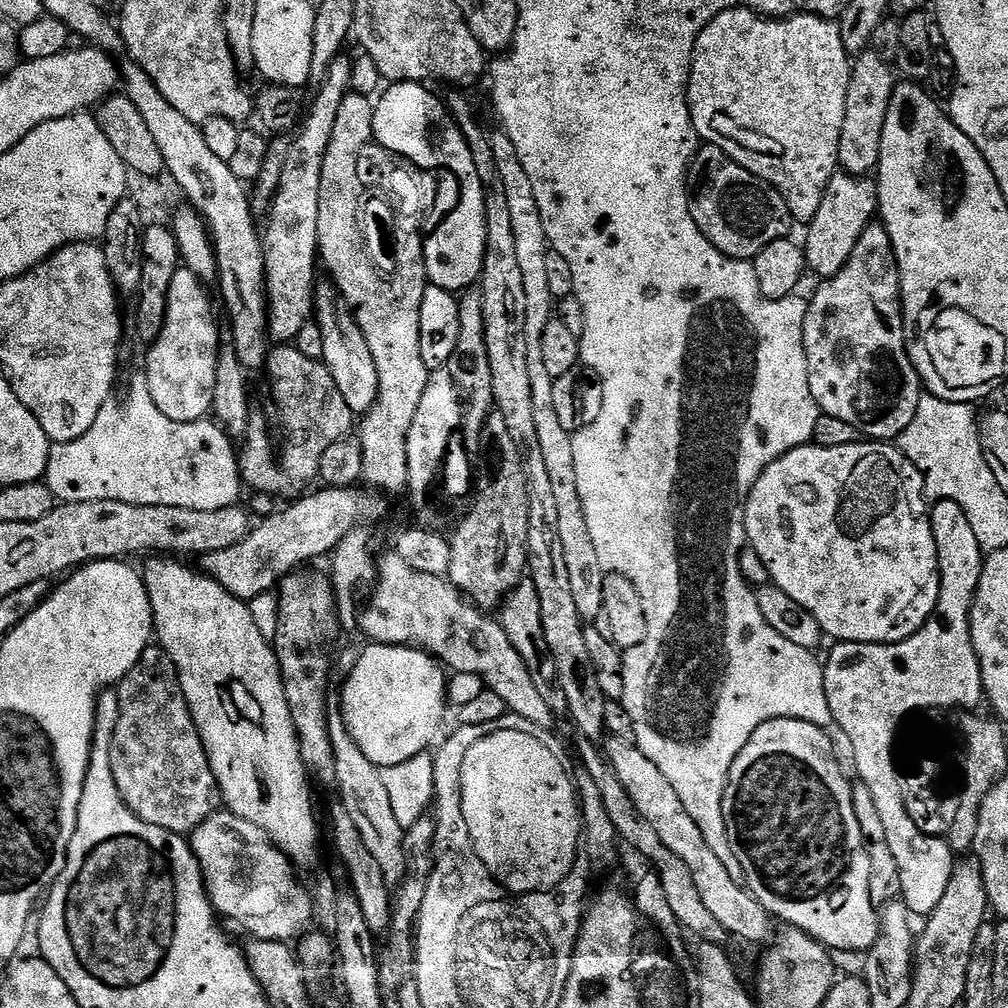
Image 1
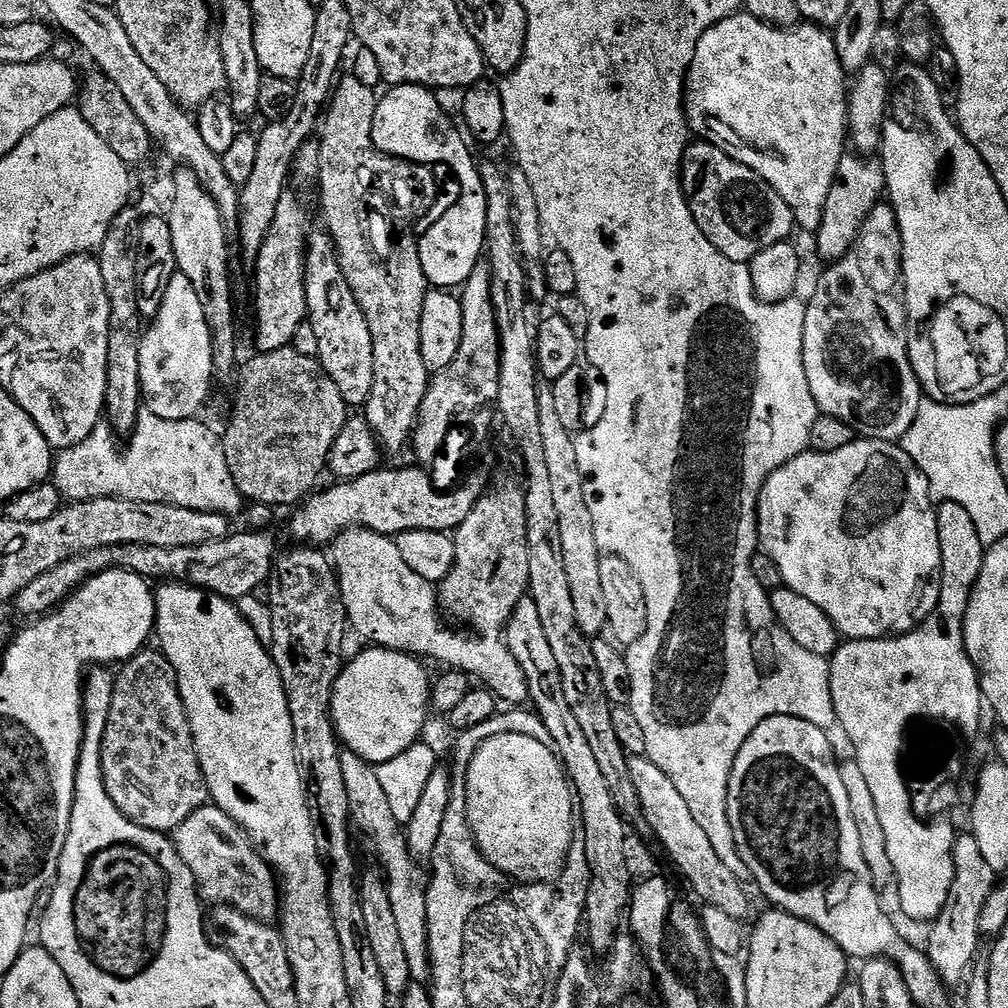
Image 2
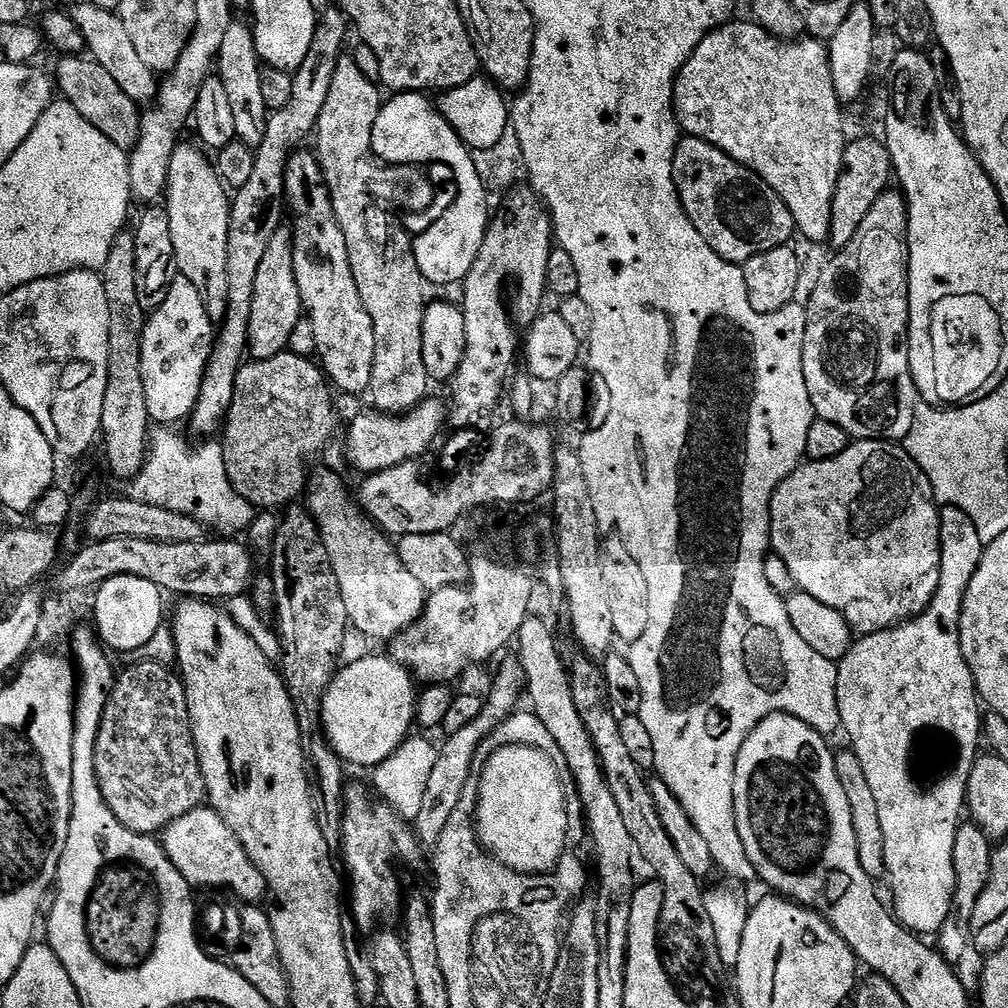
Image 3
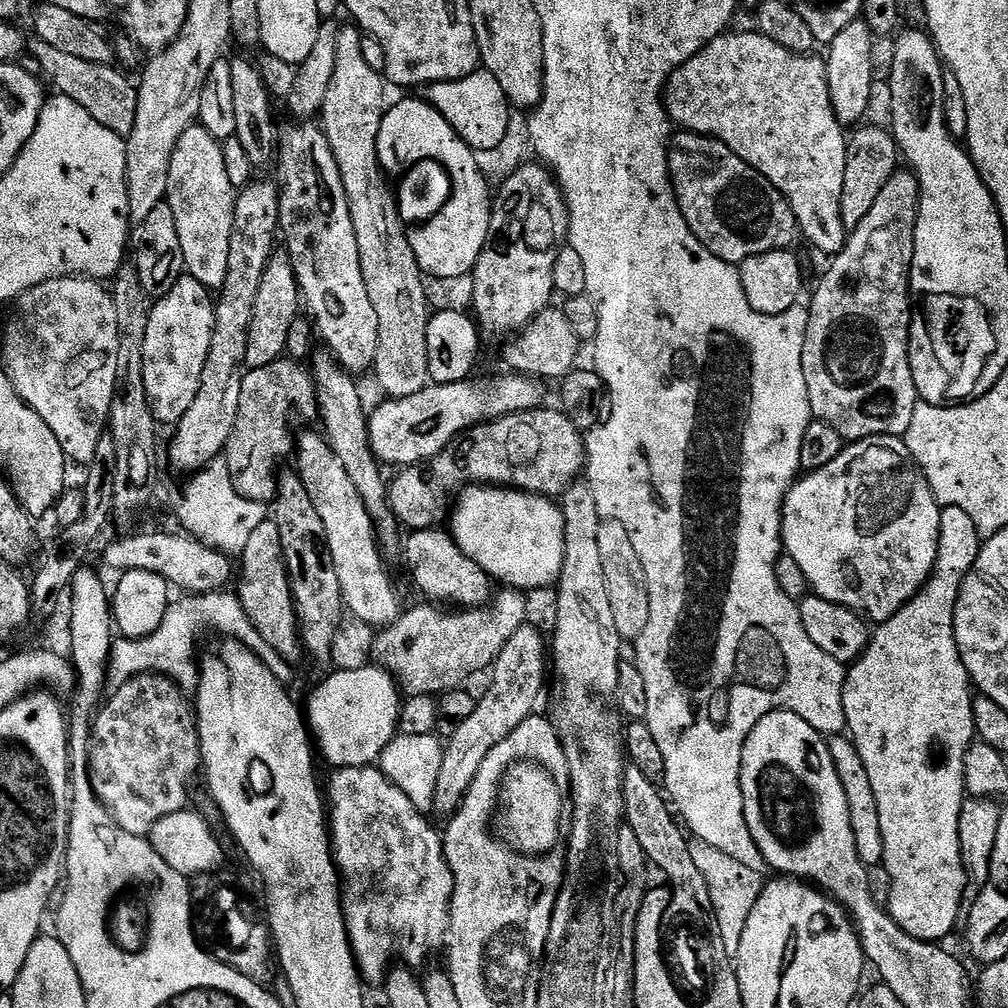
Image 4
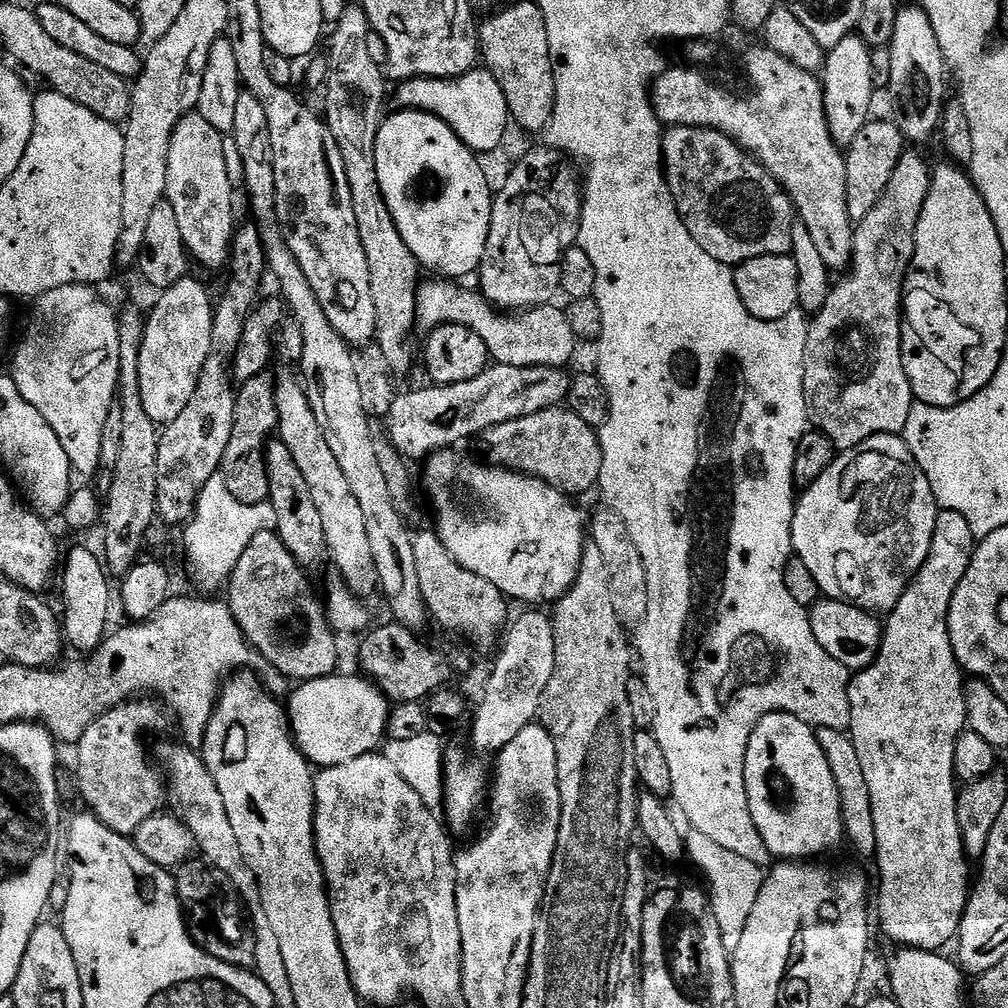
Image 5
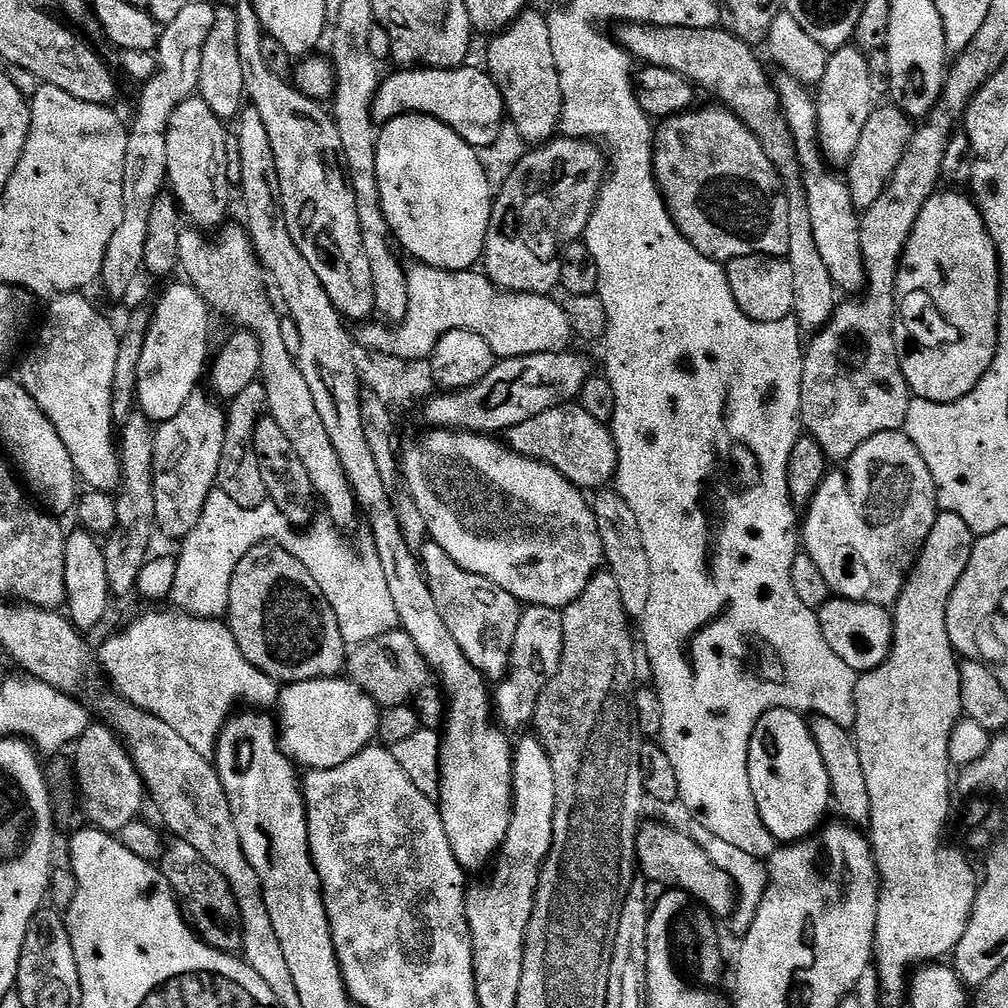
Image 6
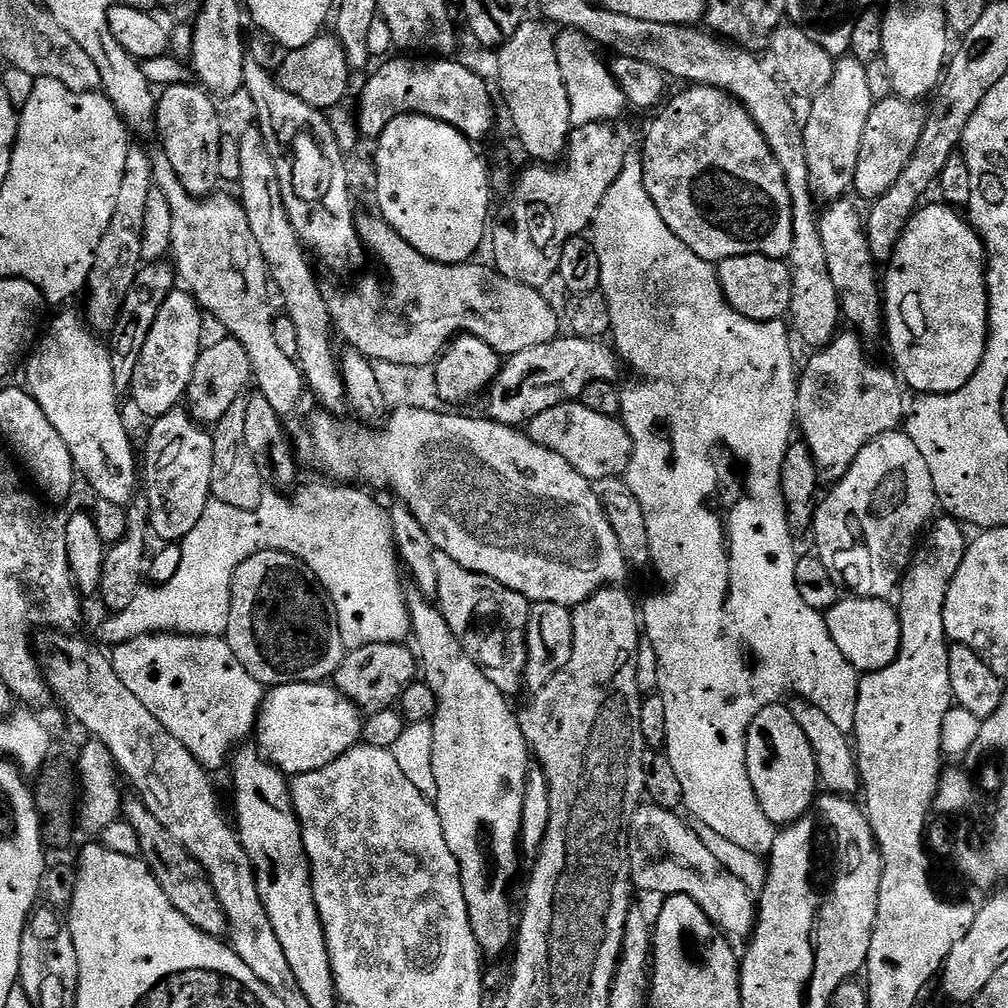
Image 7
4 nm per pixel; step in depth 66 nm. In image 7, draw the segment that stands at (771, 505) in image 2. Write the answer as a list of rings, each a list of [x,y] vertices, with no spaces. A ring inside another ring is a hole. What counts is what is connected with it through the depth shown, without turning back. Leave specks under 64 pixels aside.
[[[904,430],[887,432],[885,436],[879,436],[871,440],[858,454],[858,458],[854,458],[850,470],[846,470],[846,474],[841,480],[836,481],[827,491],[828,497],[826,497],[825,500],[823,497],[823,499],[817,503],[816,517],[812,523],[810,533],[811,539],[816,539],[815,555],[824,563],[826,570],[830,570],[830,574],[835,576],[837,581],[839,581],[847,591],[848,588],[852,591],[849,593],[851,593],[853,597],[866,600],[888,600],[889,597],[891,597],[891,592],[895,593],[897,589],[899,589],[900,581],[904,579],[904,574],[908,571],[914,559],[914,553],[918,547],[918,541],[921,539],[922,533],[933,523],[934,517],[937,515],[937,513],[935,514],[936,510],[938,512],[934,482],[931,480],[930,469],[926,466],[926,461],[922,458],[921,451],[918,450],[917,446],[915,446],[914,442],[911,441]]]

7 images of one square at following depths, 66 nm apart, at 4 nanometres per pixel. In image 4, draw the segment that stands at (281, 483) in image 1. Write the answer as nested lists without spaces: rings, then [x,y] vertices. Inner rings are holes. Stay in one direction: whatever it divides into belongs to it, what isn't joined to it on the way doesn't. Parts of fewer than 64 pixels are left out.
[[[291,358],[270,362],[270,366],[248,368],[240,377],[238,414],[228,444],[222,453],[226,479],[242,498],[267,505],[276,498],[278,469],[294,452],[294,431],[288,411],[292,404],[316,403],[311,371]],[[225,460],[225,461],[224,461]],[[228,463],[228,468],[227,464]],[[277,467],[277,468],[276,468]]]

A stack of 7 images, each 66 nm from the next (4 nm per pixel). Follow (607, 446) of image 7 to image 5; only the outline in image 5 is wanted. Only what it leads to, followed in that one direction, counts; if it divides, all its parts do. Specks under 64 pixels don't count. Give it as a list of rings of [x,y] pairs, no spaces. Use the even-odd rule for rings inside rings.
[[[552,406],[532,415],[502,422],[498,426],[490,426],[480,433],[478,440],[484,443],[487,463],[495,464],[497,468],[509,468],[524,475],[537,476],[568,495],[578,496],[590,489],[593,491],[599,483],[602,466],[599,433],[566,406]]]

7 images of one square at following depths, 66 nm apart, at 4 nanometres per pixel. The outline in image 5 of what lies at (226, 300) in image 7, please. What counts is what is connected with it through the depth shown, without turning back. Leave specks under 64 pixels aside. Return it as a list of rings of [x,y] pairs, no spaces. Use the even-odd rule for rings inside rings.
[[[284,372],[275,377],[276,409],[278,410],[278,438],[290,449],[298,470],[306,477],[310,495],[314,497],[314,506],[322,517],[322,530],[327,555],[332,556],[340,570],[345,585],[356,593],[357,597],[368,598],[378,588],[374,554],[370,554],[370,542],[366,535],[366,525],[362,519],[362,509],[358,506],[358,498],[350,494],[350,486],[346,482],[342,469],[334,459],[330,445],[326,443],[326,434],[322,434],[322,426],[318,426],[318,418],[314,418],[314,410],[310,406],[310,398],[304,391],[303,383],[295,375]]]

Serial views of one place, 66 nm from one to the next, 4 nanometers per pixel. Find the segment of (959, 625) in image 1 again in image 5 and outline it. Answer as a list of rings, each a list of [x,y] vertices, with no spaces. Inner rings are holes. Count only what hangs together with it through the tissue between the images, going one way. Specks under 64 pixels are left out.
[[[937,511],[936,525],[934,526],[934,542],[930,542],[930,554],[926,562],[916,571],[916,577],[908,583],[908,588],[898,598],[896,607],[887,613],[886,623],[883,625],[884,637],[880,643],[880,653],[874,658],[870,666],[859,669],[851,677],[848,686],[850,698],[850,722],[852,727],[850,735],[854,742],[854,750],[858,750],[858,758],[862,761],[862,774],[866,774],[866,786],[870,789],[870,806],[874,806],[874,830],[878,834],[878,846],[874,863],[880,867],[880,928],[894,940],[894,944],[905,948],[921,948],[927,952],[944,950],[948,943],[957,939],[960,923],[964,917],[964,911],[968,905],[970,895],[970,880],[968,884],[968,867],[970,861],[964,852],[962,834],[958,826],[958,814],[956,813],[956,797],[958,795],[958,781],[956,767],[954,766],[954,746],[958,746],[958,738],[966,731],[968,715],[966,714],[966,698],[964,686],[965,673],[954,654],[954,646],[950,642],[950,630],[948,629],[948,611],[954,590],[958,590],[958,582],[970,570],[972,555],[976,553],[978,537],[970,530],[970,522],[962,518],[957,512]]]

